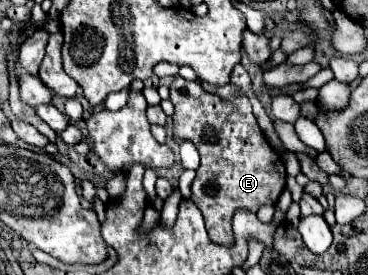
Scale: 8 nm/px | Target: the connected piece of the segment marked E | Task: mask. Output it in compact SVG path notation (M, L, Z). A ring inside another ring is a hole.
M175 76L171 84L171 102L175 106L175 142L181 144L189 140L201 154L201 166L197 168L197 176L191 186L191 200L203 212L211 242L231 246L235 240L231 230L231 218L235 210L245 208L257 212L265 204L277 204L277 198L285 188L285 164L269 146L251 112L251 102L245 96L227 102L217 94L205 92L197 80L189 82L181 76Z

